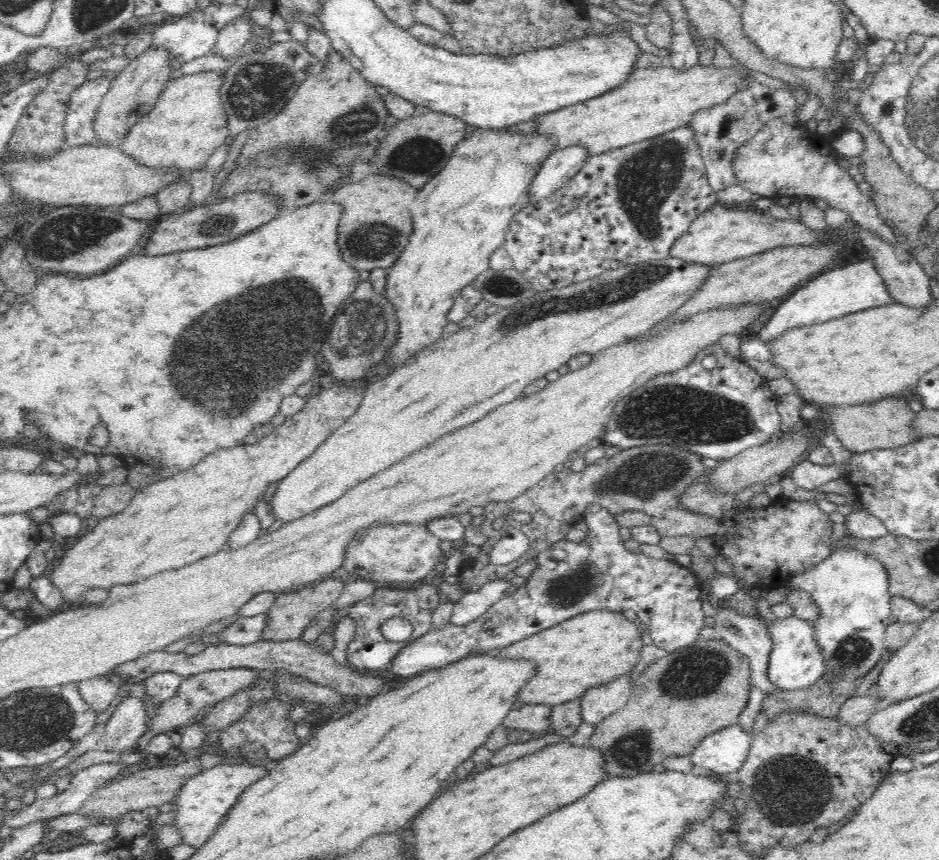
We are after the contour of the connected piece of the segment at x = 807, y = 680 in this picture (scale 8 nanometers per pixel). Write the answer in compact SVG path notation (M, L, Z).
M793 616L777 619L776 623L767 627L773 641L772 653L768 662L769 680L779 691L801 690L823 678L826 662L822 648L816 641L815 627L812 623Z

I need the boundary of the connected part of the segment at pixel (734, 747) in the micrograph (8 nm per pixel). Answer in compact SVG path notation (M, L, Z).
M736 722L706 736L697 747L690 755L695 771L712 770L729 776L744 765L751 748L751 736Z

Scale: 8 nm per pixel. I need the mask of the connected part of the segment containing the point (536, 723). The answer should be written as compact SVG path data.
M524 703L519 709L511 710L502 720L502 724L516 730L545 733L551 731L551 707L546 704Z

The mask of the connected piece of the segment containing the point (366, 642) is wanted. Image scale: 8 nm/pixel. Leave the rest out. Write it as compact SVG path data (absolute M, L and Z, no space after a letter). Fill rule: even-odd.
M461 548L452 550L443 560L445 570L439 577L434 577L431 583L423 581L416 584L416 588L412 589L394 589L394 588L377 588L368 598L354 602L352 606L346 606L338 611L334 624L326 628L325 631L317 638L315 647L323 653L331 653L334 650L335 638L334 629L339 620L345 616L350 616L356 622L356 634L350 642L347 649L347 662L352 665L356 671L366 670L386 670L397 658L398 652L409 646L409 644L432 631L432 616L436 607L440 604L440 596L438 590L440 587L445 587L443 578L449 575L458 575L462 562ZM392 618L404 618L408 620L413 627L412 637L404 643L389 643L389 641L381 633L381 625L386 620Z

